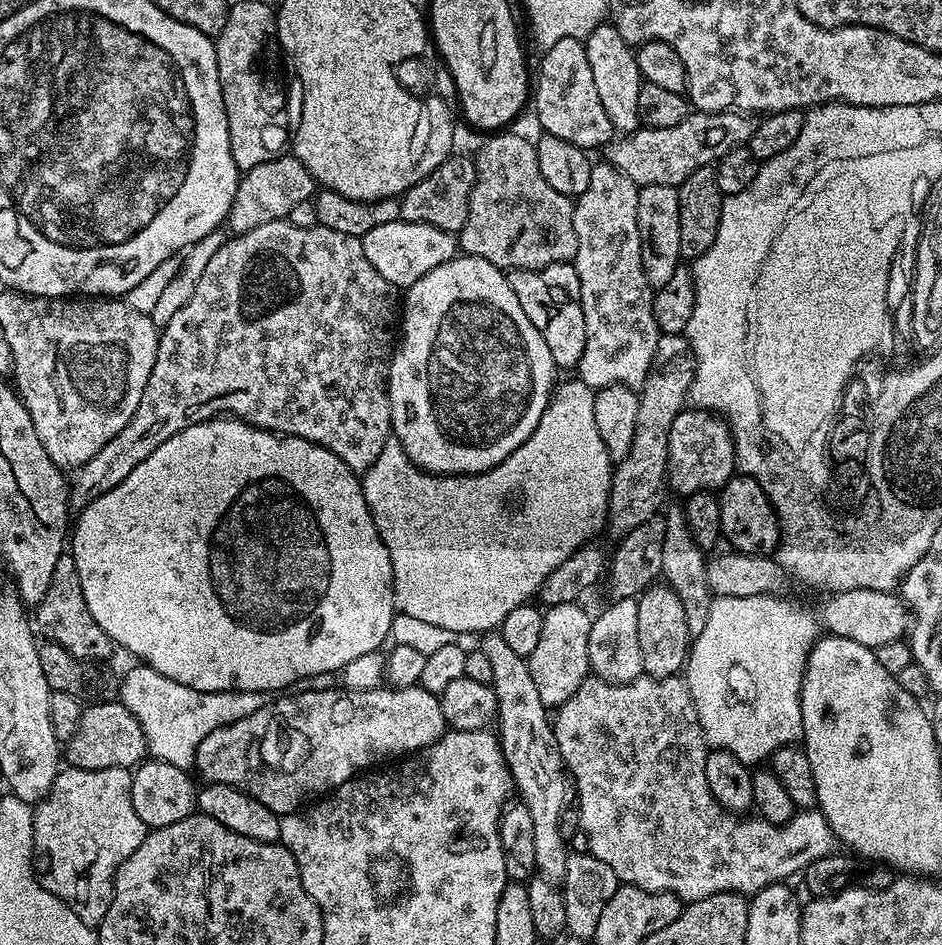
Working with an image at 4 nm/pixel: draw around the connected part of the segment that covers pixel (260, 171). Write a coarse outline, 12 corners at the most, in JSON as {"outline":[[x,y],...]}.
{"outline":[[295,155],[241,175],[229,233],[285,219],[318,188]]}

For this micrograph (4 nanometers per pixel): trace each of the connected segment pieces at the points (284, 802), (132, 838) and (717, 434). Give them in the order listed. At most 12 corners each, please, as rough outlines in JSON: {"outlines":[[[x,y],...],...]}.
{"outlines":[[[425,688],[280,694],[202,738],[277,816],[446,731]],[[68,766],[33,811],[32,867],[99,926],[150,831],[132,772]],[[685,407],[670,426],[667,487],[687,498],[737,471],[727,420]]]}

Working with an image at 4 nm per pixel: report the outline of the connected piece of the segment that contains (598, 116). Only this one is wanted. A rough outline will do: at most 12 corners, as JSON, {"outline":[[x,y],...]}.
{"outline":[[562,38],[534,72],[543,131],[611,145],[584,41]]}

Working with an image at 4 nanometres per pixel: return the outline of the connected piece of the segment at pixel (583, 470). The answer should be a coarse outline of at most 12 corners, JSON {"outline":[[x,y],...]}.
{"outline":[[594,392],[498,466],[363,473],[396,610],[499,629],[608,519]]}

